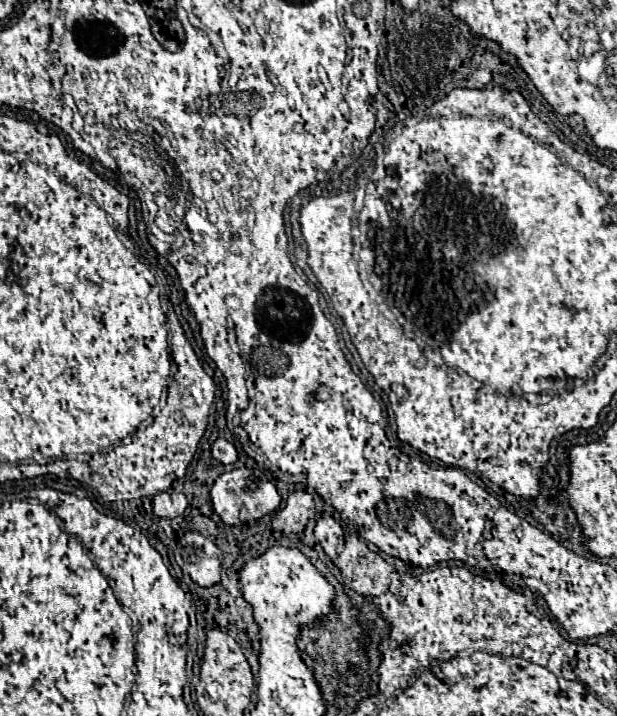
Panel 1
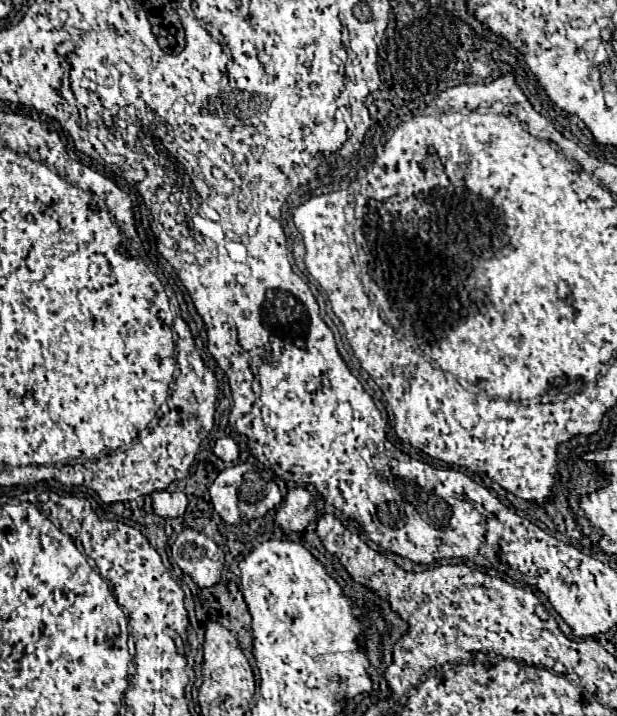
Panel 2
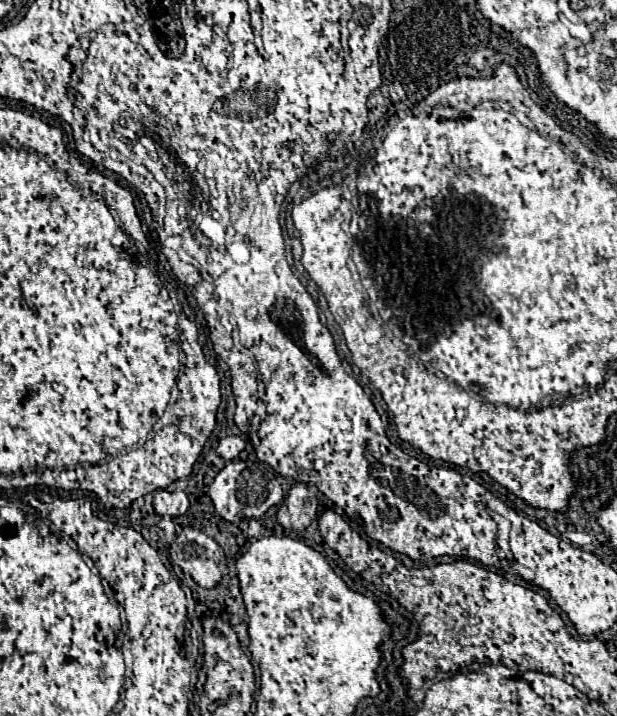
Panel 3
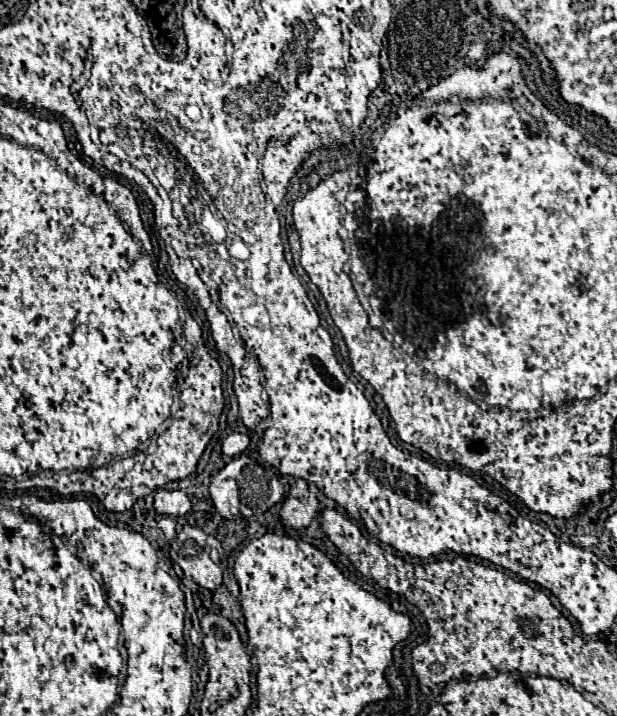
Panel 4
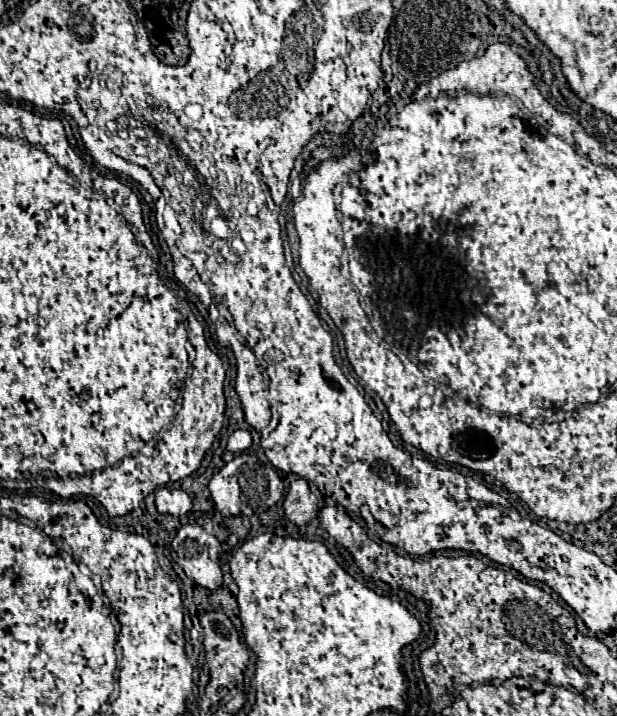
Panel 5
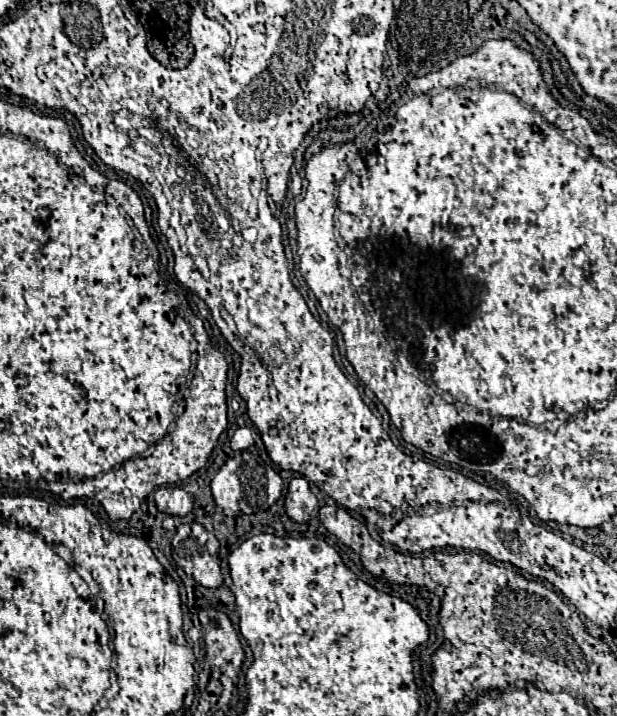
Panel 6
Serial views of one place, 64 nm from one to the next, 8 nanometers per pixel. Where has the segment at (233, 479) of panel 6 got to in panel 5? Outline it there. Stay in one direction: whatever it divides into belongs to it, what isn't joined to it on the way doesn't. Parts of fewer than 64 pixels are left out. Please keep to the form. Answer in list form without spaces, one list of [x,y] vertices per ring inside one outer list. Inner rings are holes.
[[[236,456],[222,467],[208,484],[214,506],[224,517],[240,516],[242,514],[242,506],[244,506],[242,490],[240,490],[238,478],[235,476],[242,462],[244,462],[242,456]]]

